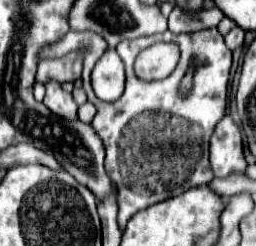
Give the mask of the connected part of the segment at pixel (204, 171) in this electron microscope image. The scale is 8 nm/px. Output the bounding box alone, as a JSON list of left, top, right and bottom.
[40,28,232,230]

